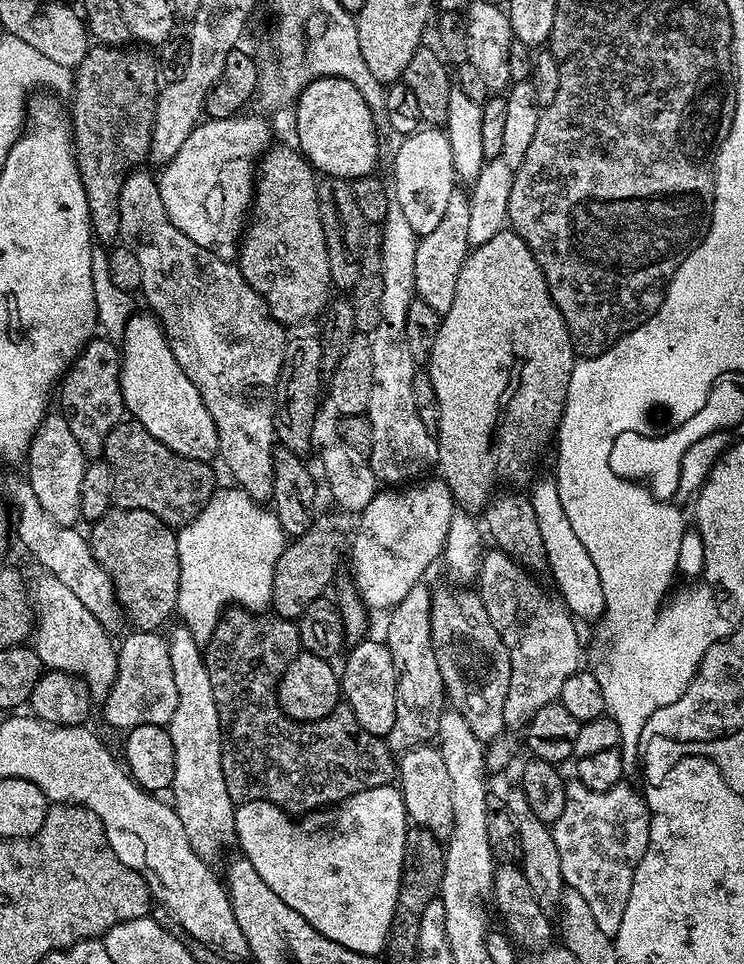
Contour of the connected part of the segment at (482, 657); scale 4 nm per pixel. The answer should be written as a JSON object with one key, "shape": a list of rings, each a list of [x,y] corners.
{"shape":[[[468,586],[436,588],[432,593],[432,609],[430,610],[430,630],[434,658],[438,658],[438,670],[442,673],[442,682],[447,699],[452,700],[455,707],[470,722],[470,730],[478,739],[485,742],[499,740],[505,735],[506,694],[510,690],[510,654],[502,642],[502,634],[490,622],[490,614],[486,614],[486,606],[482,602],[479,591]]]}

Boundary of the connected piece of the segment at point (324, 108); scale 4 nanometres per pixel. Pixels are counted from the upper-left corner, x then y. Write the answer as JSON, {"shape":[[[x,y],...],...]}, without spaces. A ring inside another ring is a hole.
{"shape":[[[323,76],[305,84],[295,97],[295,104],[295,143],[317,173],[351,182],[377,171],[376,163],[380,160],[380,140],[376,137],[378,122],[372,117],[370,106],[366,106],[366,98],[358,94],[358,86],[337,76]]]}

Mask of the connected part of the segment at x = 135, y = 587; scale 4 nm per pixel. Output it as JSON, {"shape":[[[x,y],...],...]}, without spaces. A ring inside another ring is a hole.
{"shape":[[[113,507],[111,512],[107,514],[98,521],[95,521],[91,525],[92,536],[90,532],[90,543],[92,546],[92,557],[94,557],[102,567],[104,567],[108,572],[108,577],[111,578],[112,583],[116,586],[116,598],[120,601],[120,607],[122,609],[123,615],[132,623],[131,627],[133,629],[139,630],[141,632],[154,632],[163,629],[163,624],[167,622],[171,616],[174,616],[176,612],[176,603],[178,602],[178,586],[180,585],[180,555],[178,554],[178,542],[176,541],[176,532],[174,528],[171,528],[169,521],[167,519],[150,514],[146,510],[138,510],[137,508],[117,508]]]}

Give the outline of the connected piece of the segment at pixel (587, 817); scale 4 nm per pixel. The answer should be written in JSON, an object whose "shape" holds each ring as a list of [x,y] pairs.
{"shape":[[[579,782],[569,783],[566,810],[562,810],[562,818],[551,825],[554,846],[558,846],[558,859],[562,861],[565,885],[586,898],[594,923],[600,927],[602,934],[613,938],[618,934],[618,926],[622,926],[622,913],[626,910],[626,901],[630,899],[634,870],[638,870],[638,862],[642,862],[642,854],[646,854],[650,838],[648,804],[643,795],[628,784],[631,783],[621,782],[610,790],[595,792]]]}

